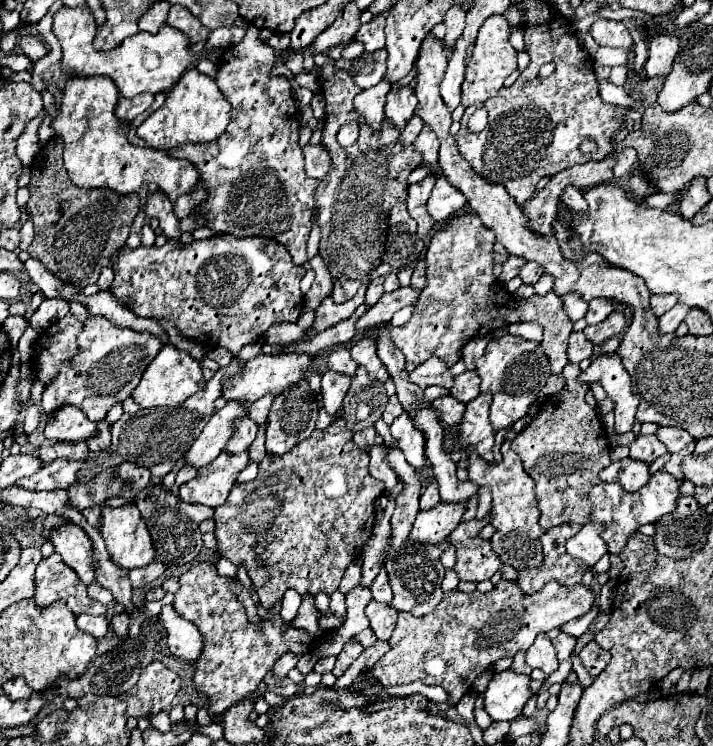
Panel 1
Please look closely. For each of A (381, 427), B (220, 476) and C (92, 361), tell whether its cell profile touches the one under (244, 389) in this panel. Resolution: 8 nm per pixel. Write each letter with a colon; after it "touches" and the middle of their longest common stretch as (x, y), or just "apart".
A: apart
B: apart
C: apart

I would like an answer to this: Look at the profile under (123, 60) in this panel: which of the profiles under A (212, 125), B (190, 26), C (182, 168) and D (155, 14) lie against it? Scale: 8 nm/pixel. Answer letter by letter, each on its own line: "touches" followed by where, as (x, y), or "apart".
A: touches (179, 79)
B: touches (181, 32)
C: touches (100, 75)
D: touches (151, 33)

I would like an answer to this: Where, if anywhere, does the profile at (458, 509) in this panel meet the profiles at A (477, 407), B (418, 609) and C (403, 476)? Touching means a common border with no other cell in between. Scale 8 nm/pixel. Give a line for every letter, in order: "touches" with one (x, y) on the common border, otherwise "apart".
A: apart
B: touches (423, 541)
C: touches (413, 523)

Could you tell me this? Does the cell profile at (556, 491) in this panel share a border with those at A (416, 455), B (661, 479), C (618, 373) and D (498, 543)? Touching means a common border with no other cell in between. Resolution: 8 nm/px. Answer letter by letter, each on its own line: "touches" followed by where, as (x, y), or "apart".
A: apart
B: touches (590, 500)
C: touches (580, 380)
D: touches (534, 484)

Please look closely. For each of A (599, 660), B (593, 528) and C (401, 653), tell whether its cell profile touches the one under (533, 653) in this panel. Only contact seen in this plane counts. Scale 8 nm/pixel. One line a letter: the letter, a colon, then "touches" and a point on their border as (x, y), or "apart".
A: apart
B: apart
C: touches (535, 639)

